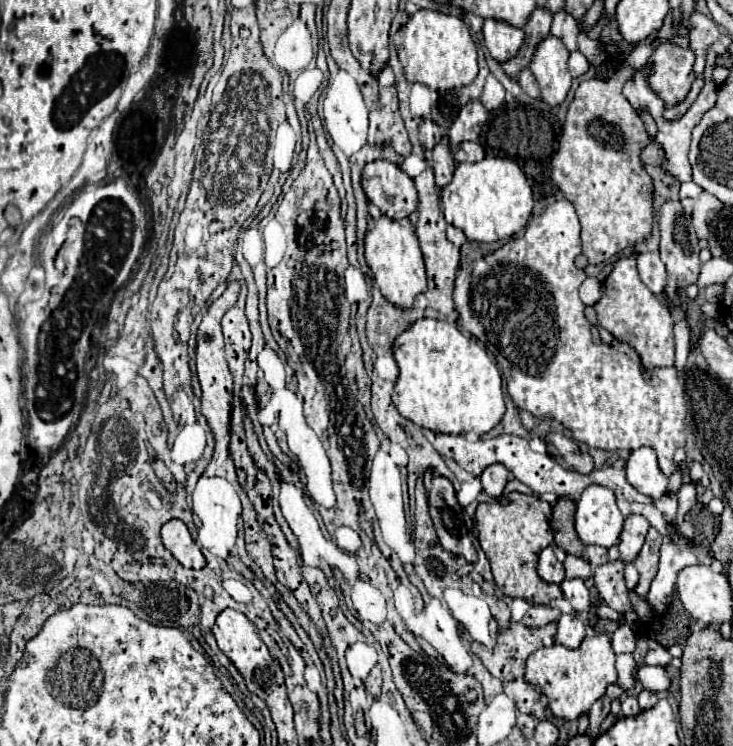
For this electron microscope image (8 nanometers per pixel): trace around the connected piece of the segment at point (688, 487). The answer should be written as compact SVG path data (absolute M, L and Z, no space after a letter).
M684 483L682 487L680 487L680 491L678 491L678 515L676 515L676 519L678 521L682 521L682 517L684 517L684 513L692 507L692 505L696 505L696 493L694 493L694 485L692 483Z

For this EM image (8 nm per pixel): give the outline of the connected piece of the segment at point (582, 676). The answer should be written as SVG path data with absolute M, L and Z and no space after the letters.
M596 635L592 639L584 639L578 649L566 649L560 643L552 647L542 647L534 651L526 659L526 683L540 689L540 693L548 699L548 707L556 717L574 721L580 715L588 713L594 701L606 695L606 687L616 683L616 655L612 651L610 639L606 635Z

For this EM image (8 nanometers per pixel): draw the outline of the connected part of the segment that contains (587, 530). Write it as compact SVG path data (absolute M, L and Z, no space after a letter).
M588 485L576 503L576 533L584 545L612 547L620 543L624 515L610 489Z

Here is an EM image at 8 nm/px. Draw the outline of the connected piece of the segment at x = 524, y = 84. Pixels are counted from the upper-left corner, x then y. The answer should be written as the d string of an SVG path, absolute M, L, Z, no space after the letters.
M528 67L522 69L522 73L518 77L518 83L532 99L538 99L538 83L536 83L536 79L534 79L534 75L532 75L532 71Z

